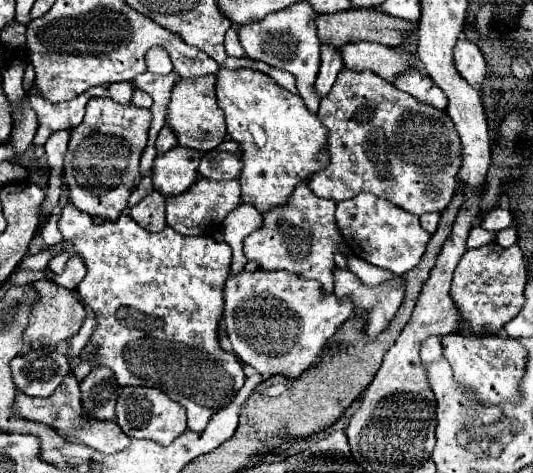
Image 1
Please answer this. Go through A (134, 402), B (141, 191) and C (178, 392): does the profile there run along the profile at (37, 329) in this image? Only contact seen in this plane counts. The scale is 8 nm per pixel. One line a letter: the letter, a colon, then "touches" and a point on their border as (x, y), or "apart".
A: apart
B: apart
C: touches (81, 300)

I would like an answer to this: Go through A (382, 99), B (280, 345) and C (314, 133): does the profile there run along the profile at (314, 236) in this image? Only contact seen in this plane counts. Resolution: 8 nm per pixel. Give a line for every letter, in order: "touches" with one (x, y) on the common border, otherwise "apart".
A: touches (319, 196)
B: touches (299, 276)
C: touches (287, 199)

